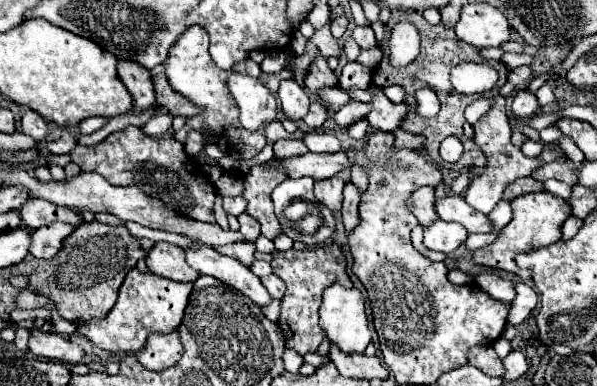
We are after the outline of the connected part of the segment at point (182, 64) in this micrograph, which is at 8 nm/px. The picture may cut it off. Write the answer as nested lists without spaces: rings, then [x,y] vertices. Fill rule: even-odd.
[[[192,25],[190,29],[186,29],[186,33],[182,33],[182,37],[178,37],[178,43],[174,43],[170,47],[168,59],[164,61],[164,73],[174,91],[178,91],[180,95],[188,97],[194,105],[204,109],[200,115],[190,117],[186,121],[186,125],[174,135],[178,141],[184,141],[190,129],[202,131],[208,127],[212,131],[214,143],[218,143],[222,147],[222,151],[226,155],[232,155],[234,159],[252,159],[254,155],[258,155],[262,151],[262,147],[266,145],[264,131],[258,129],[258,131],[250,133],[240,127],[238,107],[234,105],[234,101],[230,99],[230,93],[226,89],[226,71],[222,71],[222,69],[218,69],[218,65],[214,65],[214,61],[208,53],[208,33],[200,25]]]

